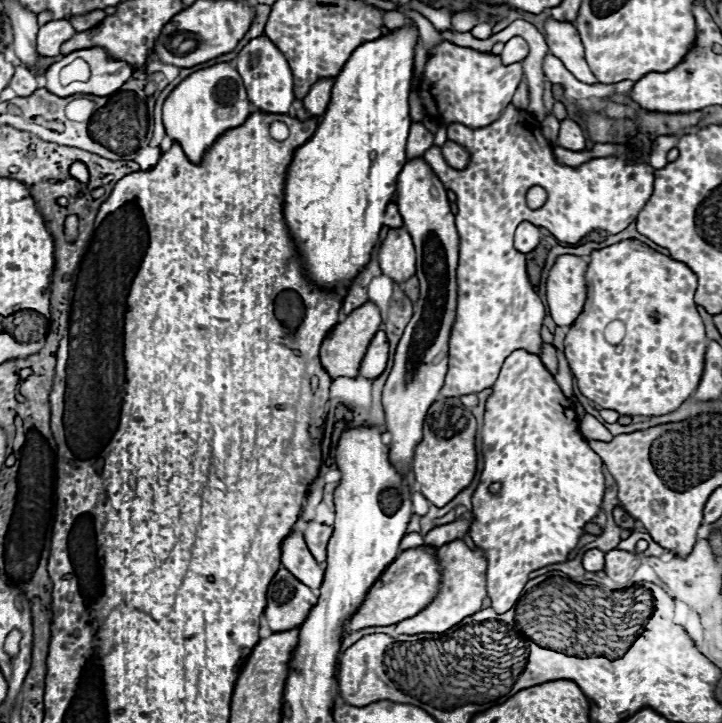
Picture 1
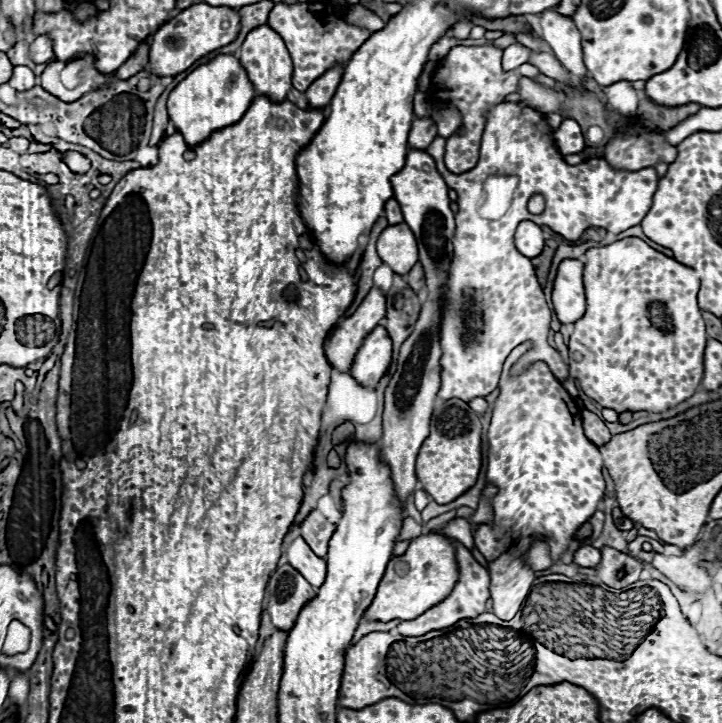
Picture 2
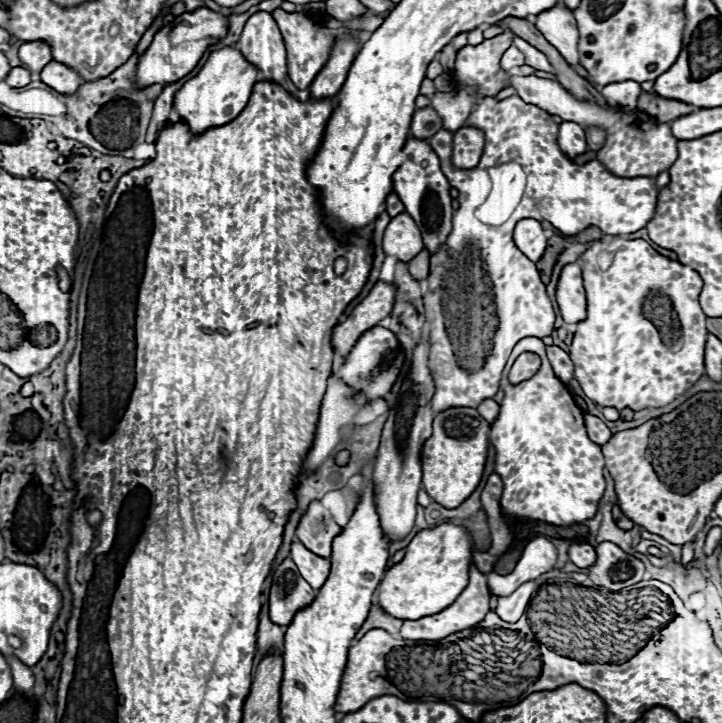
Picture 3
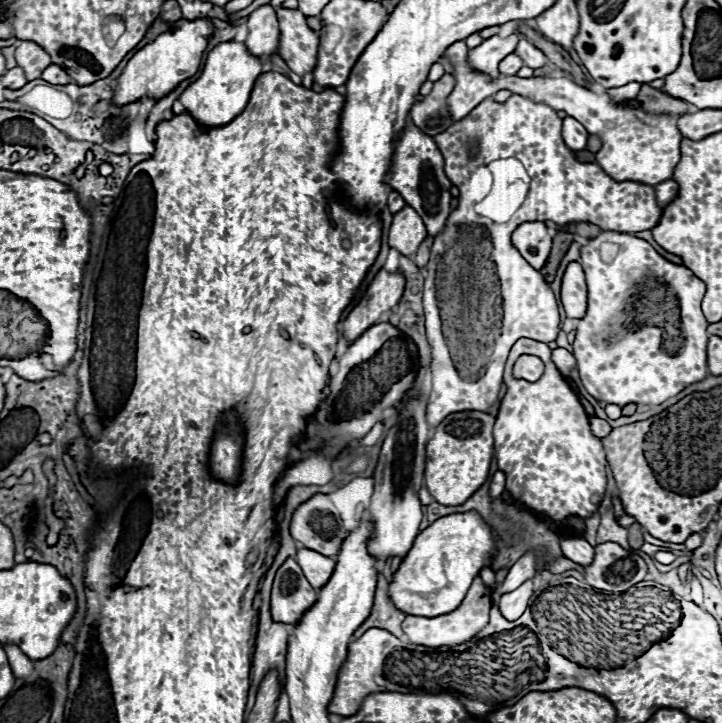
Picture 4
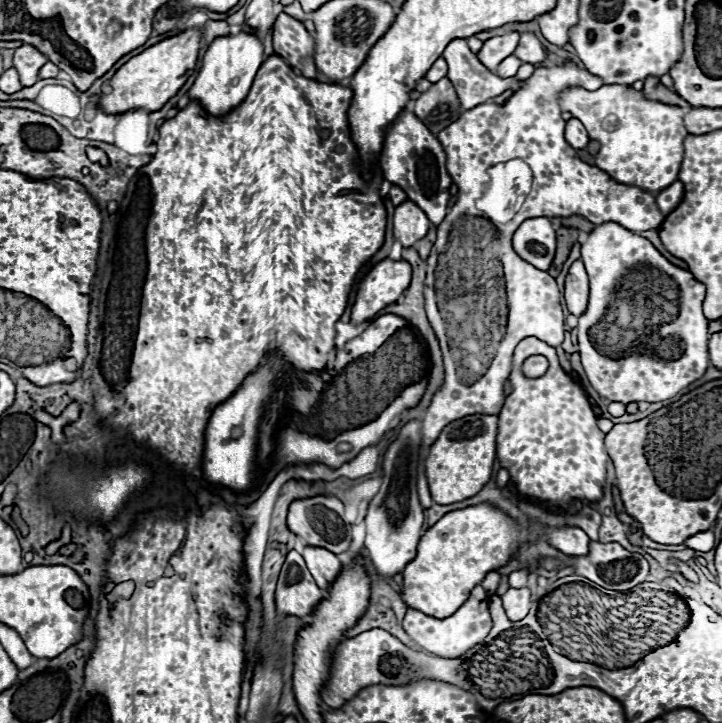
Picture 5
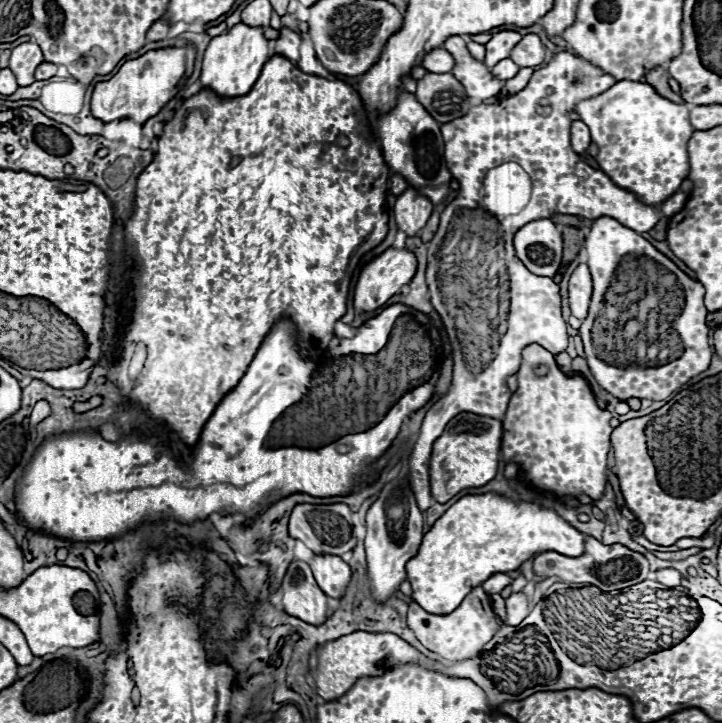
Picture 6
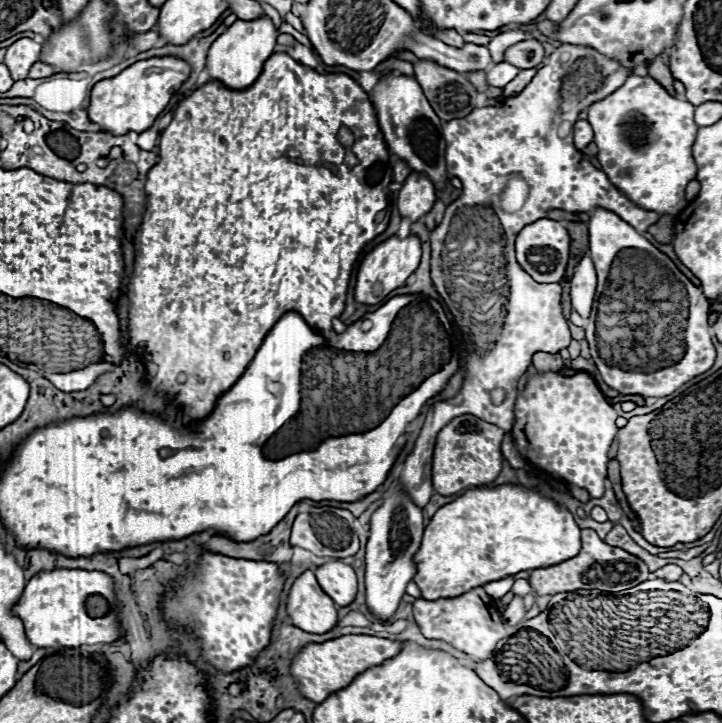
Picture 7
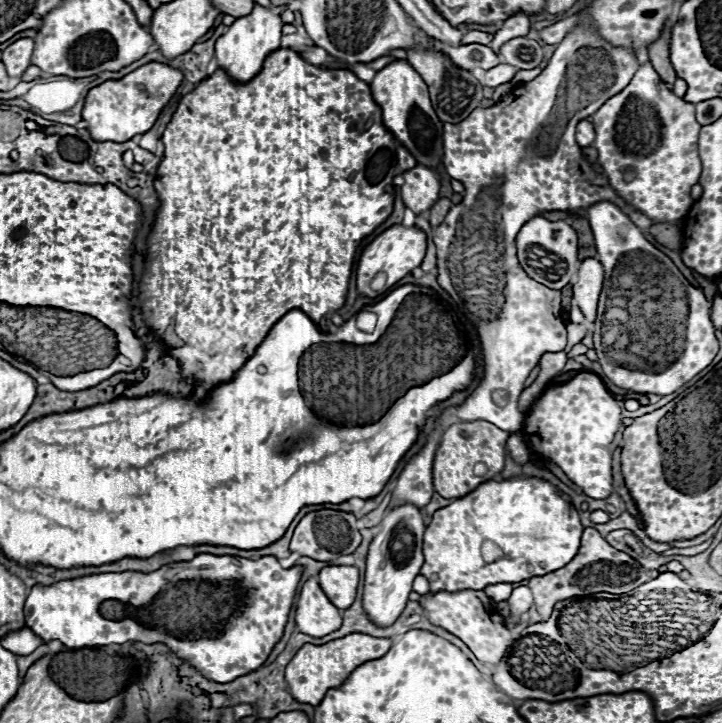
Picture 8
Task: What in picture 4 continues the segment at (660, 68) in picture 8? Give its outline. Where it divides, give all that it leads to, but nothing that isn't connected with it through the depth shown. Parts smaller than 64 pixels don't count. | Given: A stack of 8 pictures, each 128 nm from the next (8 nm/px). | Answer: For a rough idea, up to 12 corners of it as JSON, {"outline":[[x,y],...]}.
{"outline":[[648,84],[636,98],[646,112],[682,116],[692,106]]}

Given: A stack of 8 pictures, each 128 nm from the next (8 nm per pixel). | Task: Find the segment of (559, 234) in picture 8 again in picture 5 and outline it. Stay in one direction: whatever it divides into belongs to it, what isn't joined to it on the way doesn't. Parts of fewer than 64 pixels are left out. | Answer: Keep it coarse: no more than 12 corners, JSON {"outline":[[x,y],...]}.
{"outline":[[548,218],[518,226],[512,244],[526,262],[548,270],[556,232]]}

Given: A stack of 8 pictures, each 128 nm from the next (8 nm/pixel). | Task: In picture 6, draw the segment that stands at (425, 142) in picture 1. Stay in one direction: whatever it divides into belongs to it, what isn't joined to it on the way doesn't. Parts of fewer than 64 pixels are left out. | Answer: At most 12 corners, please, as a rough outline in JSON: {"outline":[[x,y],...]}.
{"outline":[[428,72],[416,98],[440,124],[470,110],[452,74]]}

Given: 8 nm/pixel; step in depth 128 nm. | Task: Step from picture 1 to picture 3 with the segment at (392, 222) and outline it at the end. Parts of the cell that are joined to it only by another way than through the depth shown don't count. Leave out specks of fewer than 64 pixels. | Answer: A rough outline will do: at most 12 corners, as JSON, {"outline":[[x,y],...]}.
{"outline":[[396,194],[386,200],[386,212],[390,218],[404,212],[404,204]]}

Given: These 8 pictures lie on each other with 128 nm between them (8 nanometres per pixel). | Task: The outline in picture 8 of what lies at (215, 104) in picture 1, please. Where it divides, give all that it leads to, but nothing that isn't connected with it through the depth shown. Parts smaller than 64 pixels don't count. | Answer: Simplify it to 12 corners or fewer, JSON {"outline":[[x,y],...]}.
{"outline":[[256,4],[216,40],[234,82],[252,80],[280,48],[282,20]]}

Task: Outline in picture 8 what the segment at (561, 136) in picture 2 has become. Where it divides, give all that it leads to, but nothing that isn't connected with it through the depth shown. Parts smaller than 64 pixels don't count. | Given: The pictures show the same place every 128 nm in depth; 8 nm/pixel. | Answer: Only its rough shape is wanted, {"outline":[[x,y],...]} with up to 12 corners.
{"outline":[[588,120],[576,128],[576,142],[584,148],[594,142],[594,128]]}

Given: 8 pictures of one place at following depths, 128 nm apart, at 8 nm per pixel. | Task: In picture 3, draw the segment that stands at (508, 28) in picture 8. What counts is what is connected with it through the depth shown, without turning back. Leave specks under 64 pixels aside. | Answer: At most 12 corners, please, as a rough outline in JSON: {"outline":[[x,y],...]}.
{"outline":[[512,32],[458,50],[456,86],[496,96],[508,84],[500,68]]}

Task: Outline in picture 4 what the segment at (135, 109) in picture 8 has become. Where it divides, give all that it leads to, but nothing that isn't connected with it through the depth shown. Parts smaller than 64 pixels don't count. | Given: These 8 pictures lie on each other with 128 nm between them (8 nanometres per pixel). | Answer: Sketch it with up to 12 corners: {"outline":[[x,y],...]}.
{"outline":[[210,18],[176,20],[138,50],[116,104],[164,98],[200,68]]}

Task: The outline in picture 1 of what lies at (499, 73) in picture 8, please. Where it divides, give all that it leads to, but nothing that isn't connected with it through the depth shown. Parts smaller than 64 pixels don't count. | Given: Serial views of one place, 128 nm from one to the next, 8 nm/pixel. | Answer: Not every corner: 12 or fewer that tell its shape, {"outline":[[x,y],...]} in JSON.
{"outline":[[520,36],[506,42],[500,58],[506,66],[528,56],[528,44]]}

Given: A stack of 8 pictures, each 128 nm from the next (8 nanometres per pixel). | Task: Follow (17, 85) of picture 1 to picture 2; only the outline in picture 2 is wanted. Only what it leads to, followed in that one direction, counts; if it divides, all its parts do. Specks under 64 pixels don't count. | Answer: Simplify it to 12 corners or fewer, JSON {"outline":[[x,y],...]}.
{"outline":[[14,66],[8,80],[18,92],[36,86],[36,76],[28,66]]}

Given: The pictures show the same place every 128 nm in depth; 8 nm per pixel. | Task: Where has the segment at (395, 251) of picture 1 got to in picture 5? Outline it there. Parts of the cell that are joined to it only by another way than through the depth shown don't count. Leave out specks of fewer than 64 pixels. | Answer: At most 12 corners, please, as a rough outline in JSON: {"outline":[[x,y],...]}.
{"outline":[[416,204],[396,206],[394,238],[404,248],[422,240],[430,220]]}

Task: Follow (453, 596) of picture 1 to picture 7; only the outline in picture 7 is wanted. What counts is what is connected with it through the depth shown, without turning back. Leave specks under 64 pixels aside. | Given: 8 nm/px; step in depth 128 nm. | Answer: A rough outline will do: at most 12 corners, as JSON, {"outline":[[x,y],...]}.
{"outline":[[480,594],[412,604],[420,632],[474,660],[492,658],[506,630]]}

